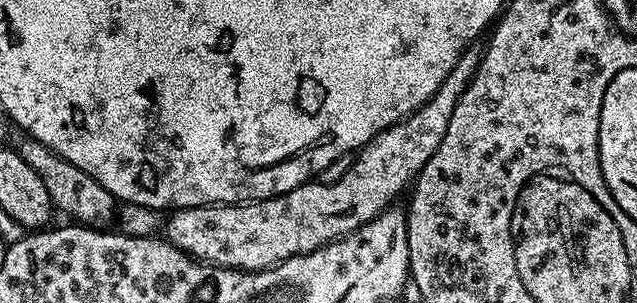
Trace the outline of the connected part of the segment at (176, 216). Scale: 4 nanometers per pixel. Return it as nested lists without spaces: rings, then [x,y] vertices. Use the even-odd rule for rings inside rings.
[[[468,50],[453,66],[453,70],[433,98],[422,104],[417,111],[409,114],[399,123],[378,132],[366,146],[354,153],[349,170],[337,182],[320,184],[308,182],[289,190],[280,196],[270,196],[267,200],[253,200],[246,204],[221,204],[206,208],[181,208],[170,213],[165,220],[165,239],[183,252],[188,252],[196,260],[204,264],[213,264],[217,268],[237,268],[244,272],[260,272],[263,268],[271,268],[283,260],[300,256],[306,252],[317,250],[331,240],[342,240],[353,230],[365,226],[373,218],[387,211],[396,203],[395,200],[419,175],[419,171],[433,158],[437,146],[441,146],[441,138],[445,138],[445,130],[449,130],[449,118],[453,118],[453,106],[467,89],[467,84],[475,76],[475,67],[479,64],[480,53]]]

